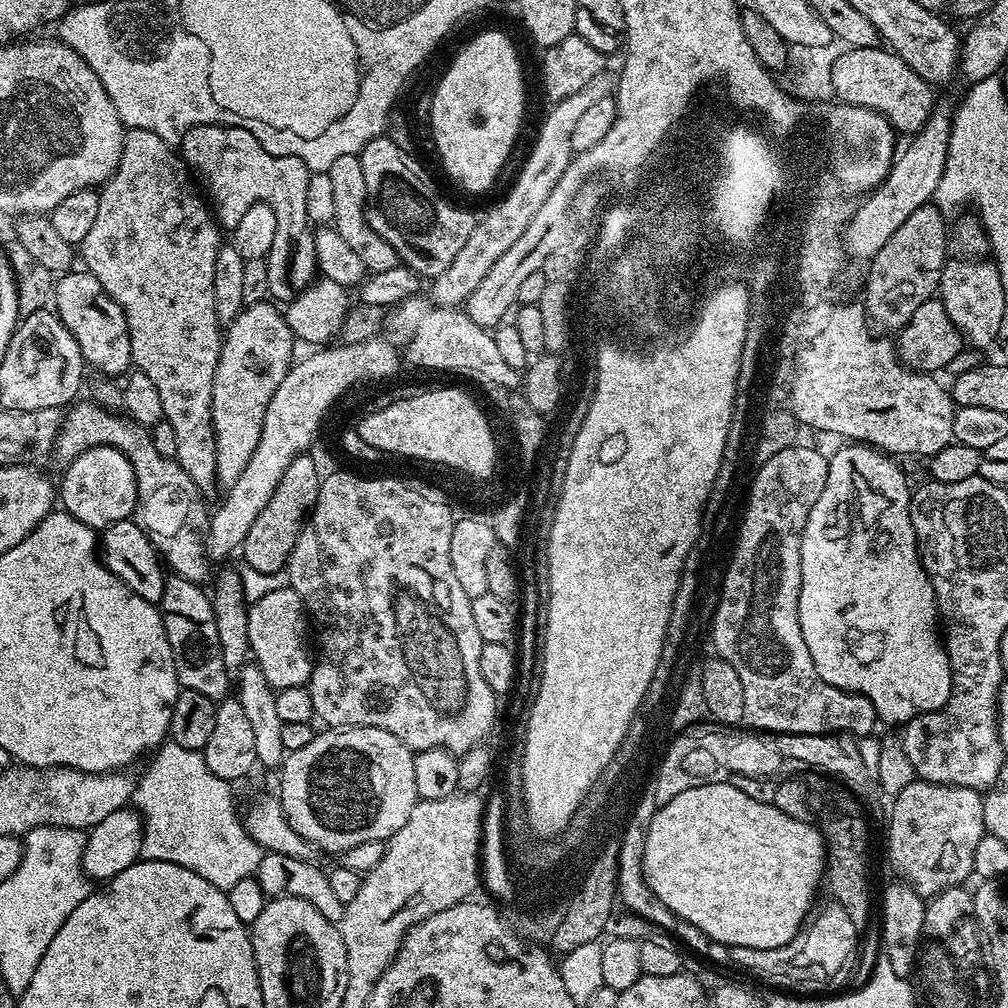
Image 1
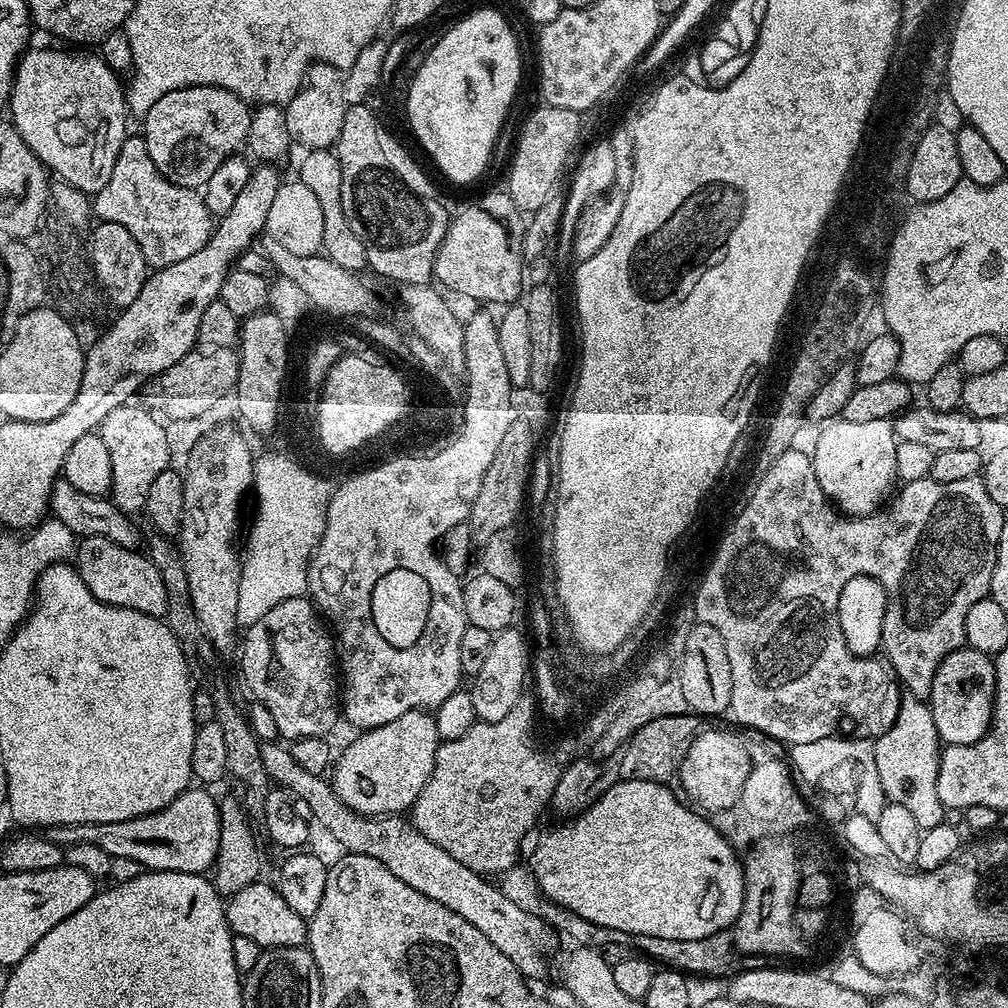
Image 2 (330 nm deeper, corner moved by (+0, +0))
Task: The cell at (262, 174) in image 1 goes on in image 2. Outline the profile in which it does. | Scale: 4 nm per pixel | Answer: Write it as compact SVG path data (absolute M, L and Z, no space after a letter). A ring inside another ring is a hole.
M179 88L162 94L142 117L142 135L154 166L170 182L197 190L230 157L248 143L254 112L245 101L225 88Z

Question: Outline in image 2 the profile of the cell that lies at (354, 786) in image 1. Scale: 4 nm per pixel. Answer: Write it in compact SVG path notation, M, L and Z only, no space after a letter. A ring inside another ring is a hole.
M424 710L407 712L402 718L394 718L394 722L386 722L386 726L361 731L331 765L332 790L349 811L359 816L407 813L434 770L434 758L441 743L435 715Z

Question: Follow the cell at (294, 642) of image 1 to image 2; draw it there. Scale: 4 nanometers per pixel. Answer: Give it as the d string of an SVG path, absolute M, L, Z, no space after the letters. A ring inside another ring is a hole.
M302 596L286 599L247 627L246 638L243 637L240 646L242 676L252 698L266 706L278 724L281 737L290 742L303 737L325 737L340 718L338 698L334 696L334 642L329 631L321 625L319 611L309 599Z

